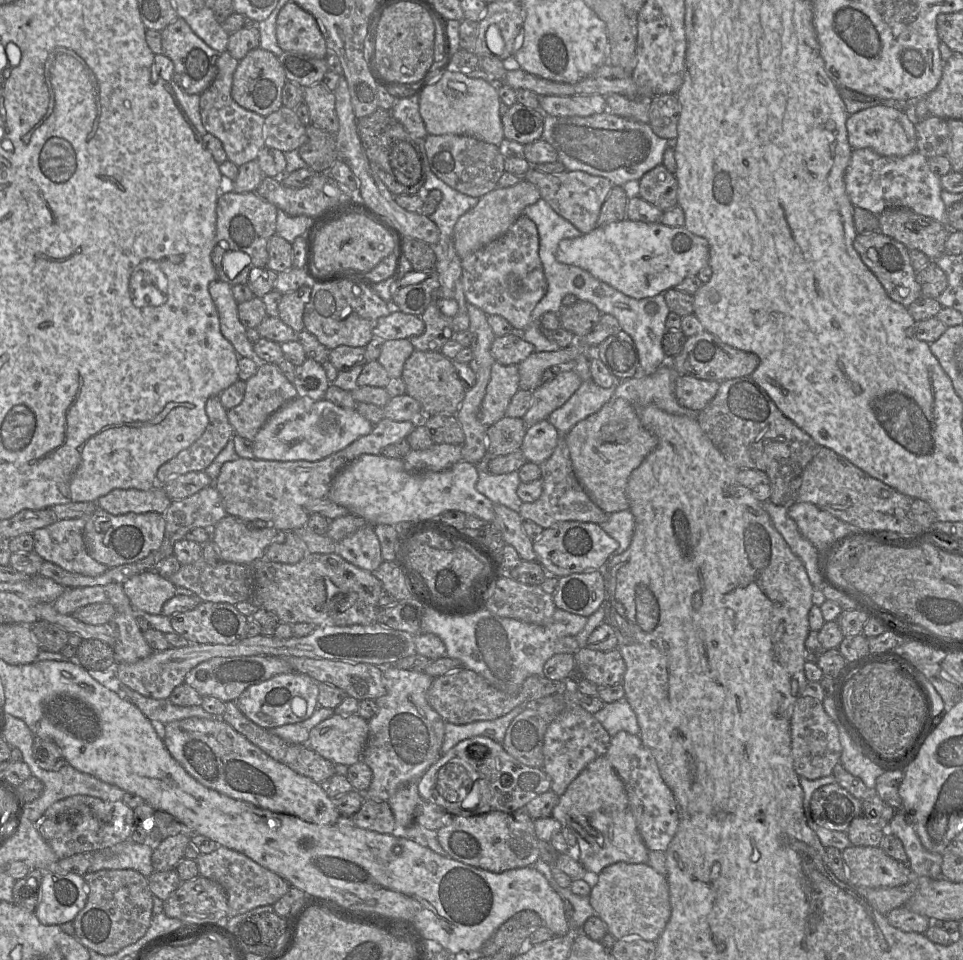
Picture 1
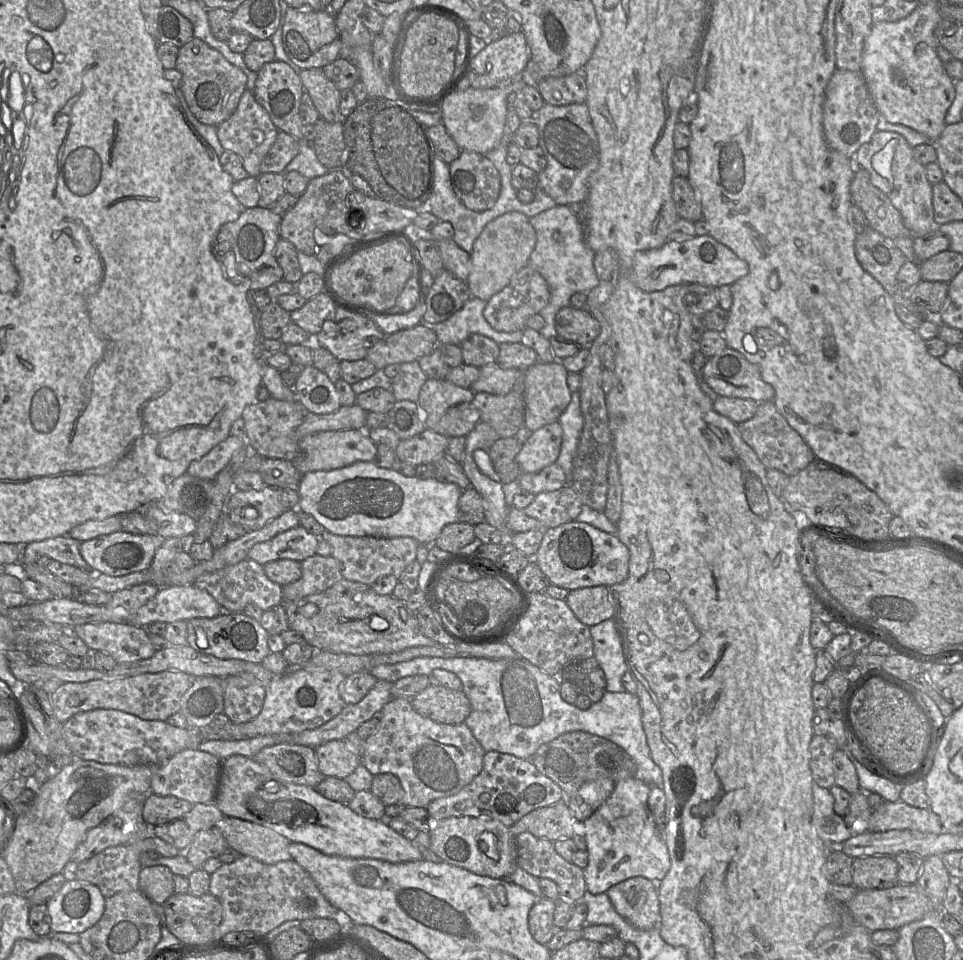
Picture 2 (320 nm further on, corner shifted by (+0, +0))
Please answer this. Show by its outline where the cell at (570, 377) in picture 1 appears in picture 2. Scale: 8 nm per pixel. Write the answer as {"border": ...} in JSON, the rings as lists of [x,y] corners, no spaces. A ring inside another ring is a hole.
{"border":[[[559,421],[534,431],[517,455],[522,473],[536,473],[555,463],[561,450],[562,436]]]}

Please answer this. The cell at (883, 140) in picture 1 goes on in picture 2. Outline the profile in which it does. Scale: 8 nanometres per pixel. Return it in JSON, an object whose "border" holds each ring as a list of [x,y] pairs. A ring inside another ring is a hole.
{"border":[[[877,130],[871,139],[857,150],[853,162],[856,167],[868,171],[872,184],[890,199],[912,237],[923,236],[942,225],[934,221],[932,184],[926,177],[925,167],[914,158],[913,147],[902,135]]]}

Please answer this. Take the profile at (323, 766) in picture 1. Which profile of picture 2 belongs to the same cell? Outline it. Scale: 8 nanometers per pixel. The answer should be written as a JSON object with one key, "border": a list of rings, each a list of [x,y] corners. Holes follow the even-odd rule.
{"border":[[[277,743],[264,747],[252,758],[266,766],[275,779],[283,783],[316,787],[325,778],[318,768],[312,747]]]}

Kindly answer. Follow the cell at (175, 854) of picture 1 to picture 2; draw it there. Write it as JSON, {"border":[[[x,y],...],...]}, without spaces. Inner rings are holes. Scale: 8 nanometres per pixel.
{"border":[[[214,826],[212,828],[196,832],[189,847],[185,852],[181,853],[185,854],[186,859],[195,867],[195,869],[202,869],[202,865],[207,859],[218,858],[227,847],[227,842],[222,833]]]}

